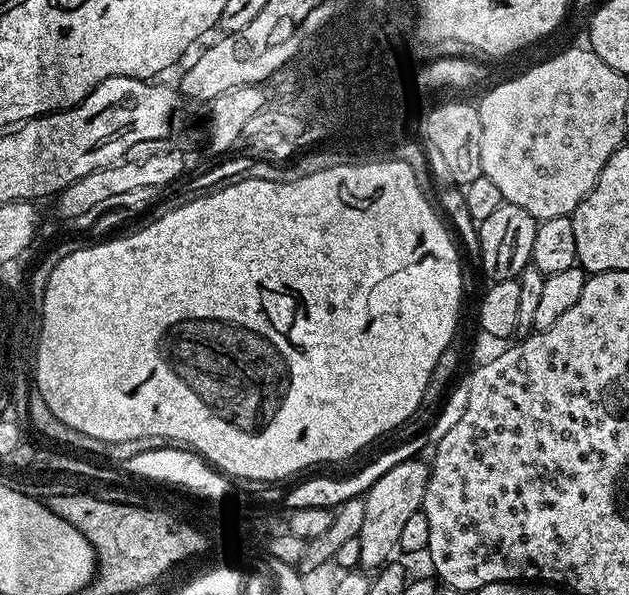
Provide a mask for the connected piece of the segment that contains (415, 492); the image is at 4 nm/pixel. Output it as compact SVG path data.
M421 460L401 462L393 468L389 468L366 491L363 498L365 521L361 524L361 532L358 536L361 544L359 566L364 571L378 570L394 555L391 553L399 550L399 541L404 525L409 521L409 516L413 516L413 512L421 509L429 466L426 461L419 461Z

